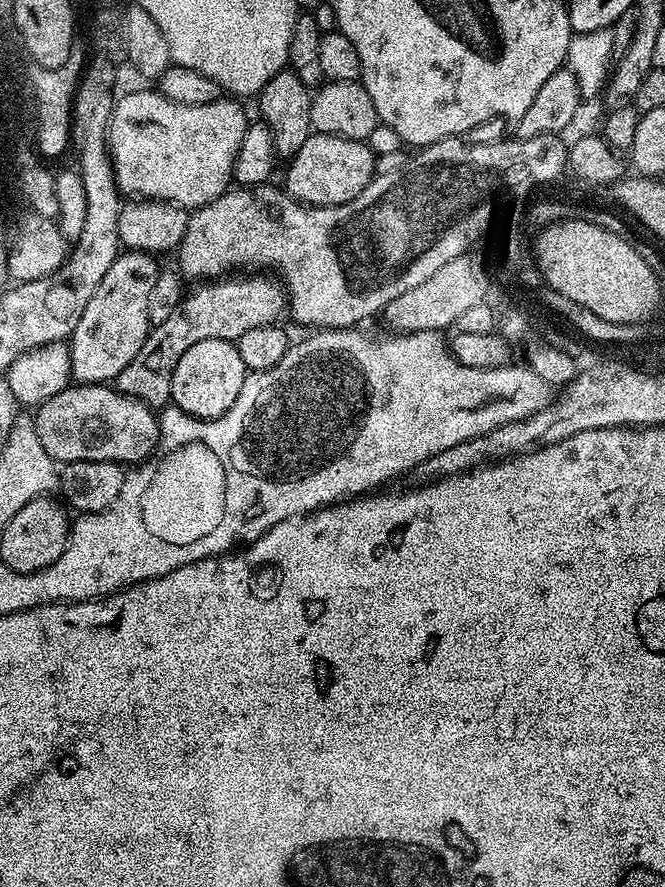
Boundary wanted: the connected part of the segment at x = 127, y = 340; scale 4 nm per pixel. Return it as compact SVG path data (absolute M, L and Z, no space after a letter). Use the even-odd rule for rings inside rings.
M121 251L110 270L106 270L106 278L98 282L98 290L86 302L86 310L82 310L82 318L78 318L68 344L71 379L77 385L107 385L116 381L118 374L134 362L138 350L142 350L142 342L146 342L150 331L150 290L161 271L152 260L155 259L147 252Z

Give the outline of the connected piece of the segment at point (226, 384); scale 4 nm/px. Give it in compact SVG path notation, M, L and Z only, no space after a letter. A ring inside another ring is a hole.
M210 338L206 342L194 342L178 358L178 366L174 366L171 403L198 420L216 420L234 406L234 398L238 398L248 373L249 368L243 364L233 341Z

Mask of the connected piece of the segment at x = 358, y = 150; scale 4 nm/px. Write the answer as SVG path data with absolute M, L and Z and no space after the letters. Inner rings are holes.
M313 132L306 142L302 142L302 150L287 161L288 177L282 184L292 199L313 208L345 204L362 194L364 187L372 181L376 158L376 153L363 140L347 140L341 136Z

